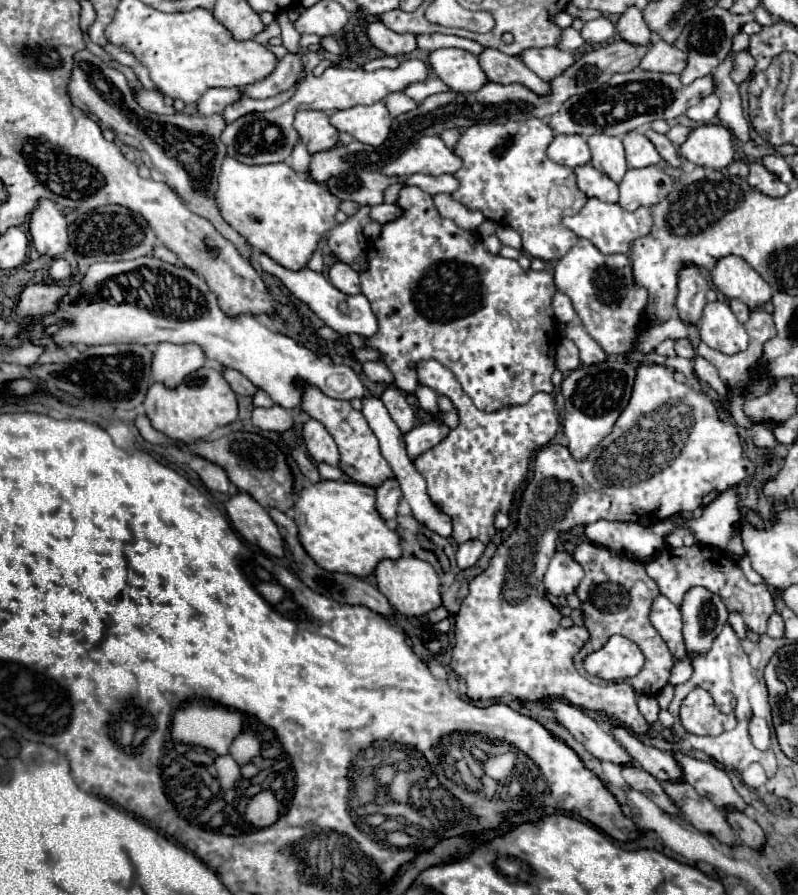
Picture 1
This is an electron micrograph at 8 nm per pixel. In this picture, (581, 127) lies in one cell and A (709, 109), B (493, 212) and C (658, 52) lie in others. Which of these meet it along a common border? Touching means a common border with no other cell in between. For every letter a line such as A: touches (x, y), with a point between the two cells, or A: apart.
A: touches (697, 102)
B: touches (550, 127)
C: touches (662, 72)

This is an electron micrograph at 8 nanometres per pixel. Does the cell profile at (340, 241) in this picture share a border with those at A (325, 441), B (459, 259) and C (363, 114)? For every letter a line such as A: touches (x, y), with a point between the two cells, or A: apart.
A: apart
B: touches (366, 258)
C: apart

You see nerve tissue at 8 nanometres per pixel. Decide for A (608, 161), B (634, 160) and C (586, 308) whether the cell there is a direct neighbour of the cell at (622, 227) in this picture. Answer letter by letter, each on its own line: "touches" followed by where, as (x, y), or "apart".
A: apart
B: apart
C: touches (599, 249)

